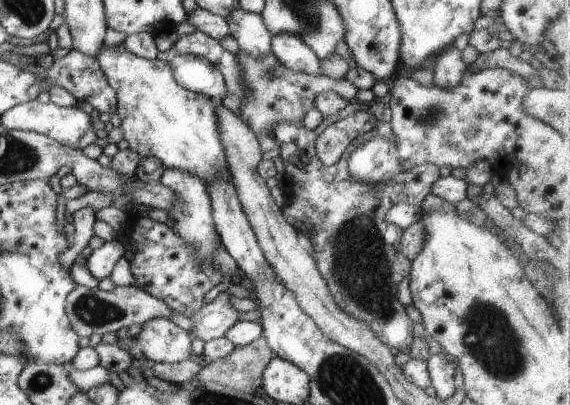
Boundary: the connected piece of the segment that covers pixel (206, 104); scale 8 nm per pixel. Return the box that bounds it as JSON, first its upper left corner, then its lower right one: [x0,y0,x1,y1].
[95,44,227,184]

